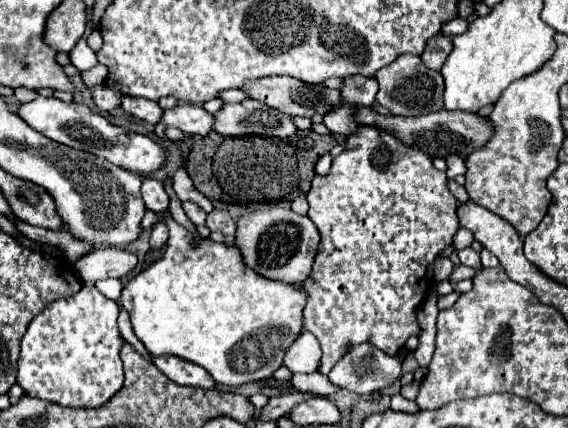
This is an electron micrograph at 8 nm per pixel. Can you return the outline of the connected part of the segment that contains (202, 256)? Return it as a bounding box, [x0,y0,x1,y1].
[119,215,307,387]

